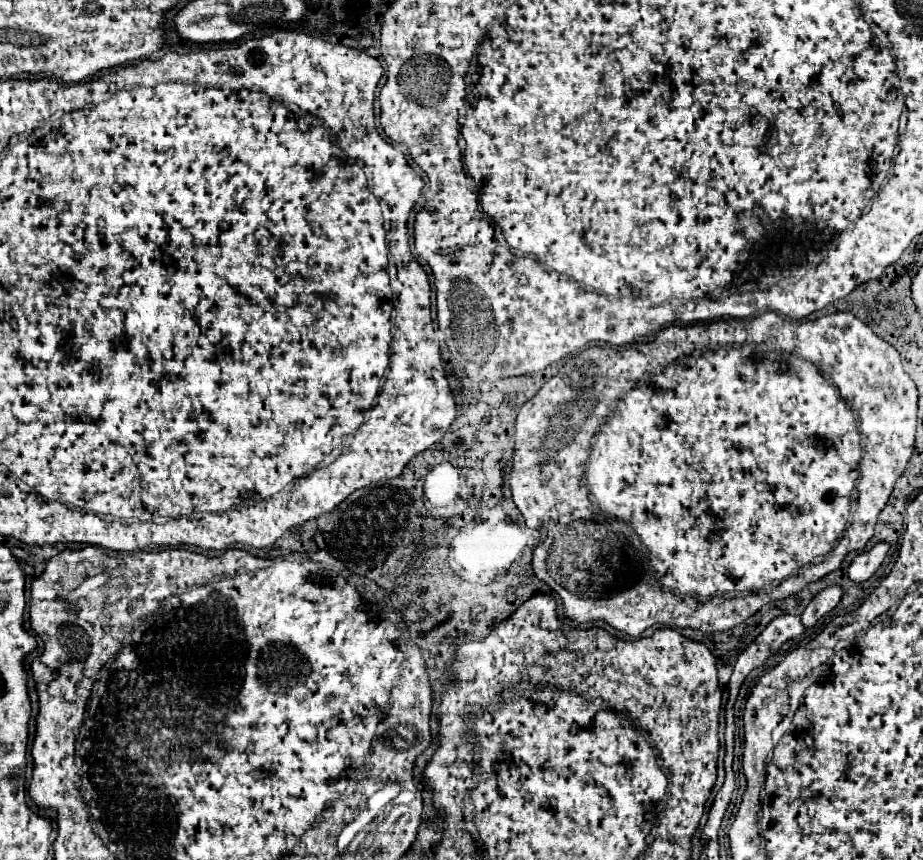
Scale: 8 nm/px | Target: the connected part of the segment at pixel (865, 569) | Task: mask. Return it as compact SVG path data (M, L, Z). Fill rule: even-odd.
M878 542L876 546L872 546L870 550L866 550L866 552L860 552L854 560L852 560L852 564L850 564L850 568L848 568L848 578L852 580L852 582L856 582L856 584L860 584L860 582L866 582L878 568L880 568L880 564L884 562L884 558L886 558L886 554L888 554L888 544L886 542Z

